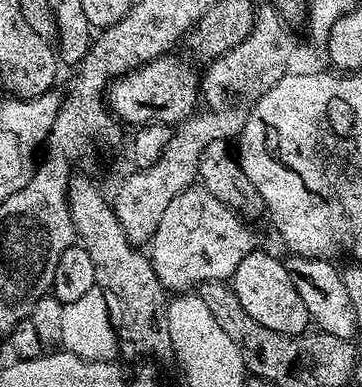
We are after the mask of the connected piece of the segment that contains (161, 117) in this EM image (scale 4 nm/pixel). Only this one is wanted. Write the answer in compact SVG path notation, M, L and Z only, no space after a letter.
M176 54L159 56L148 64L120 76L109 88L109 104L114 115L124 125L165 124L178 126L195 115L201 104L201 76L190 59L182 60Z

